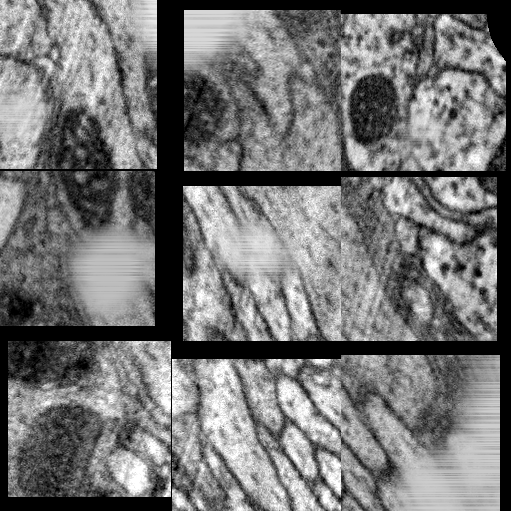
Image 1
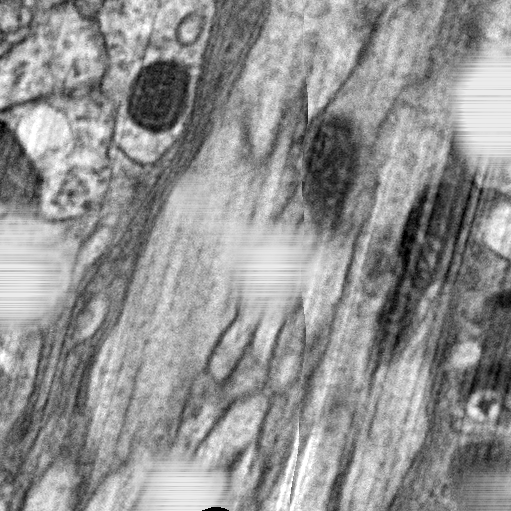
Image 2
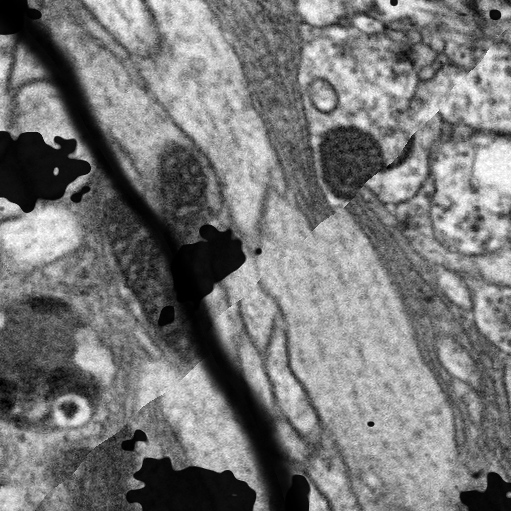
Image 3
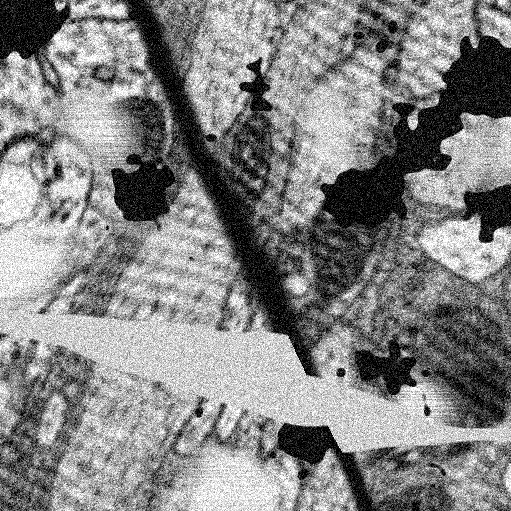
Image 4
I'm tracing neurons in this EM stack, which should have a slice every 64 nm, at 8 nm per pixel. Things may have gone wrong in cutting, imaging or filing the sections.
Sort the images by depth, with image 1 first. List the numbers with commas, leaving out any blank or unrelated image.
1, 4, 2, 3

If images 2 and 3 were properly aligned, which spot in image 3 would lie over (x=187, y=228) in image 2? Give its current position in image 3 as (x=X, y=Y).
(x=347, y=273)

